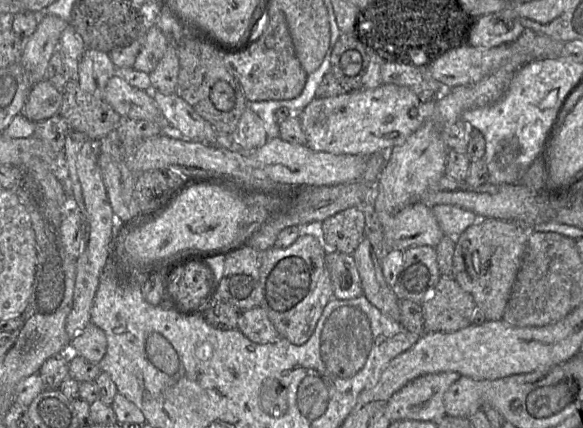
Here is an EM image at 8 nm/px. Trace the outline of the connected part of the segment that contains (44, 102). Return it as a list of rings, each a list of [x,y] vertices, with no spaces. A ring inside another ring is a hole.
[[[43,79],[31,88],[23,114],[30,121],[38,123],[59,114],[61,106],[62,91]]]

